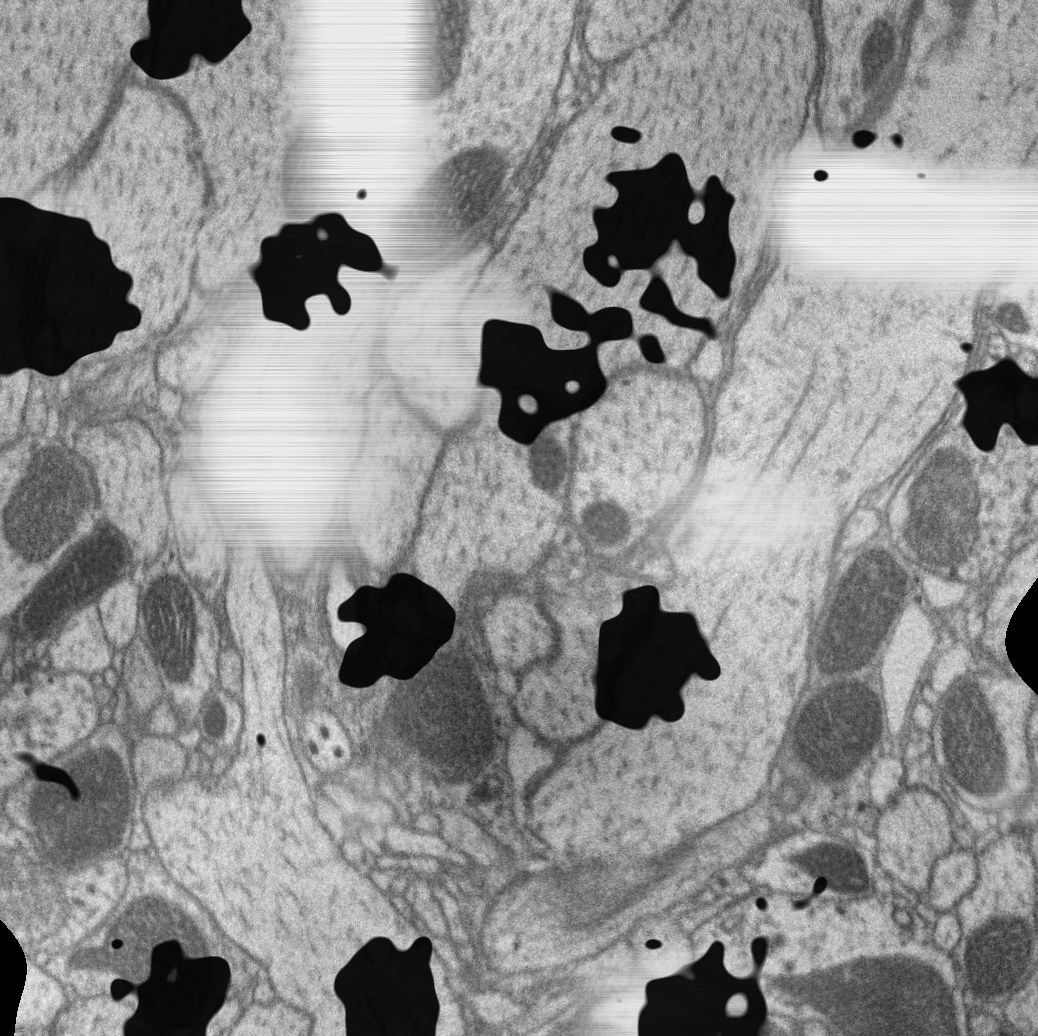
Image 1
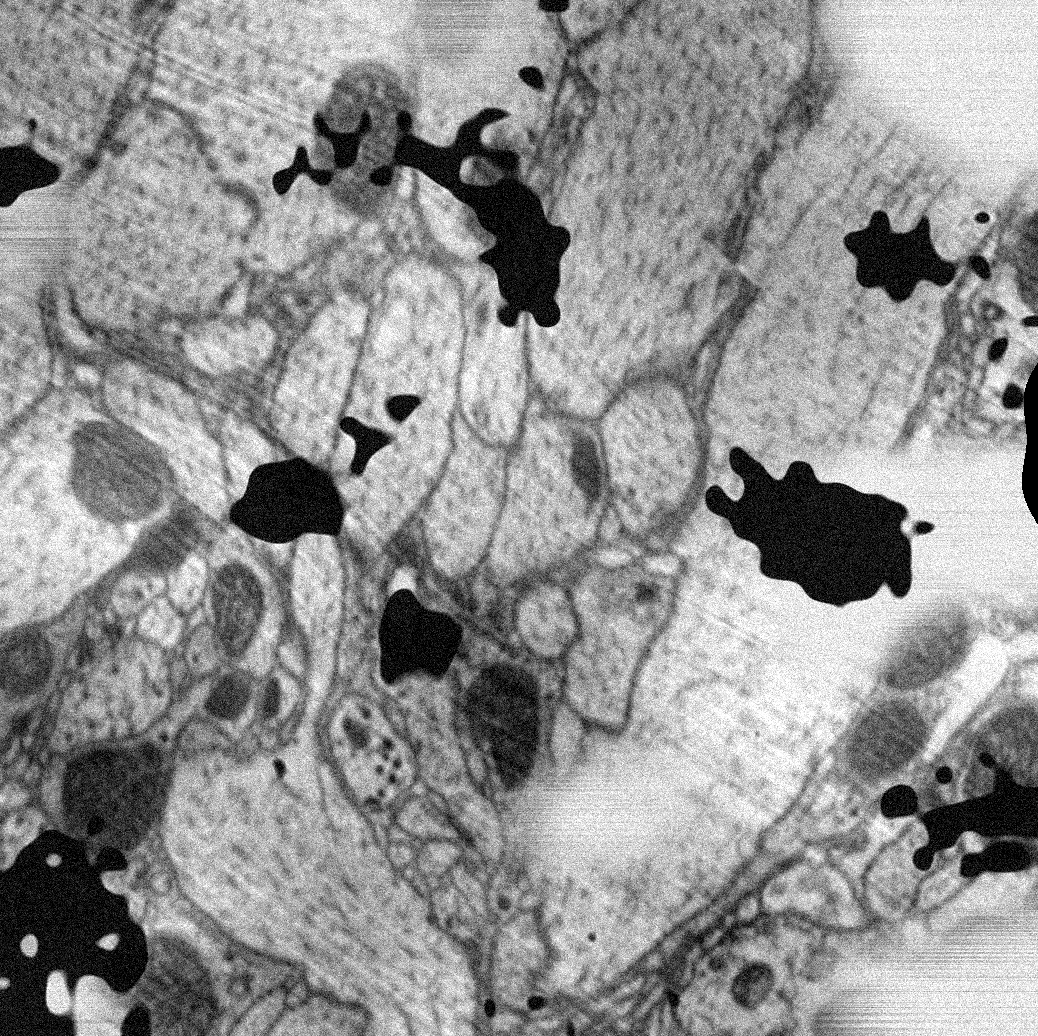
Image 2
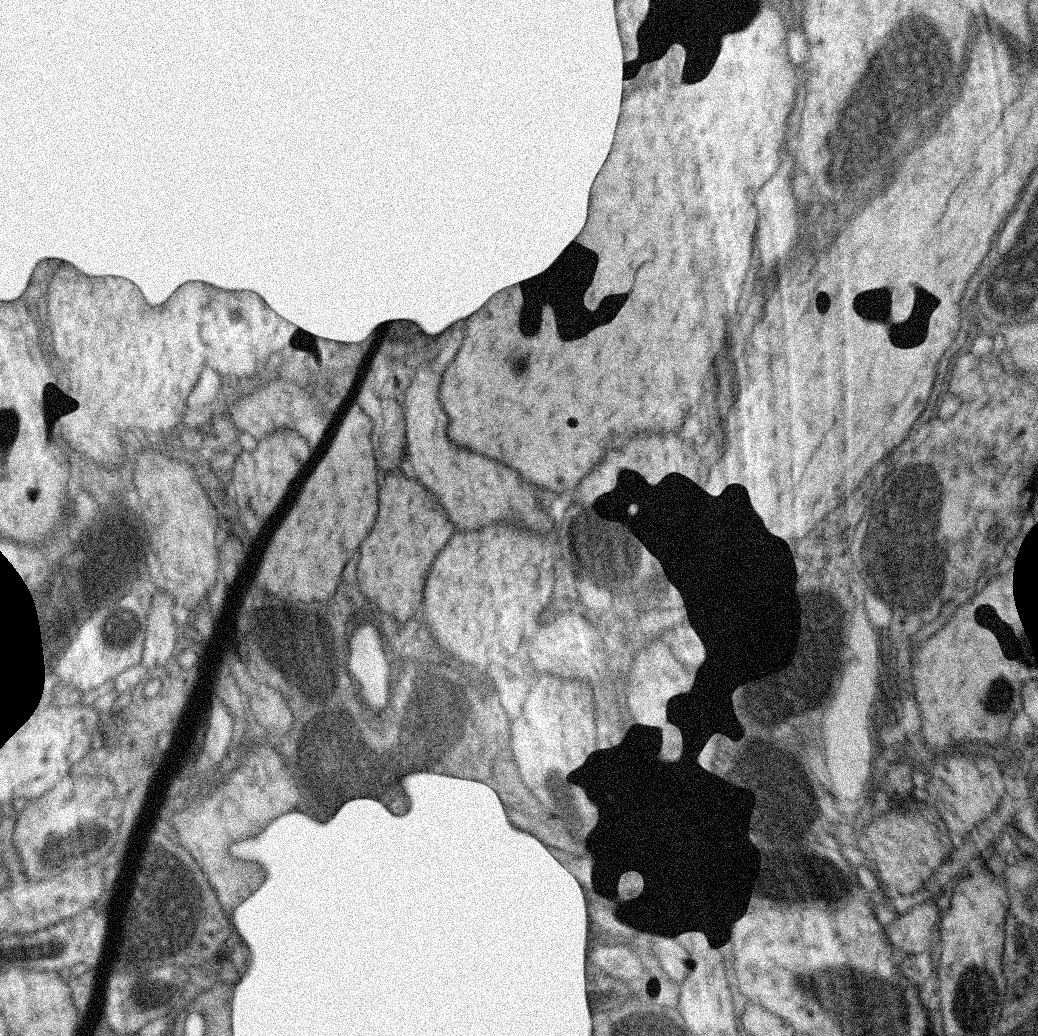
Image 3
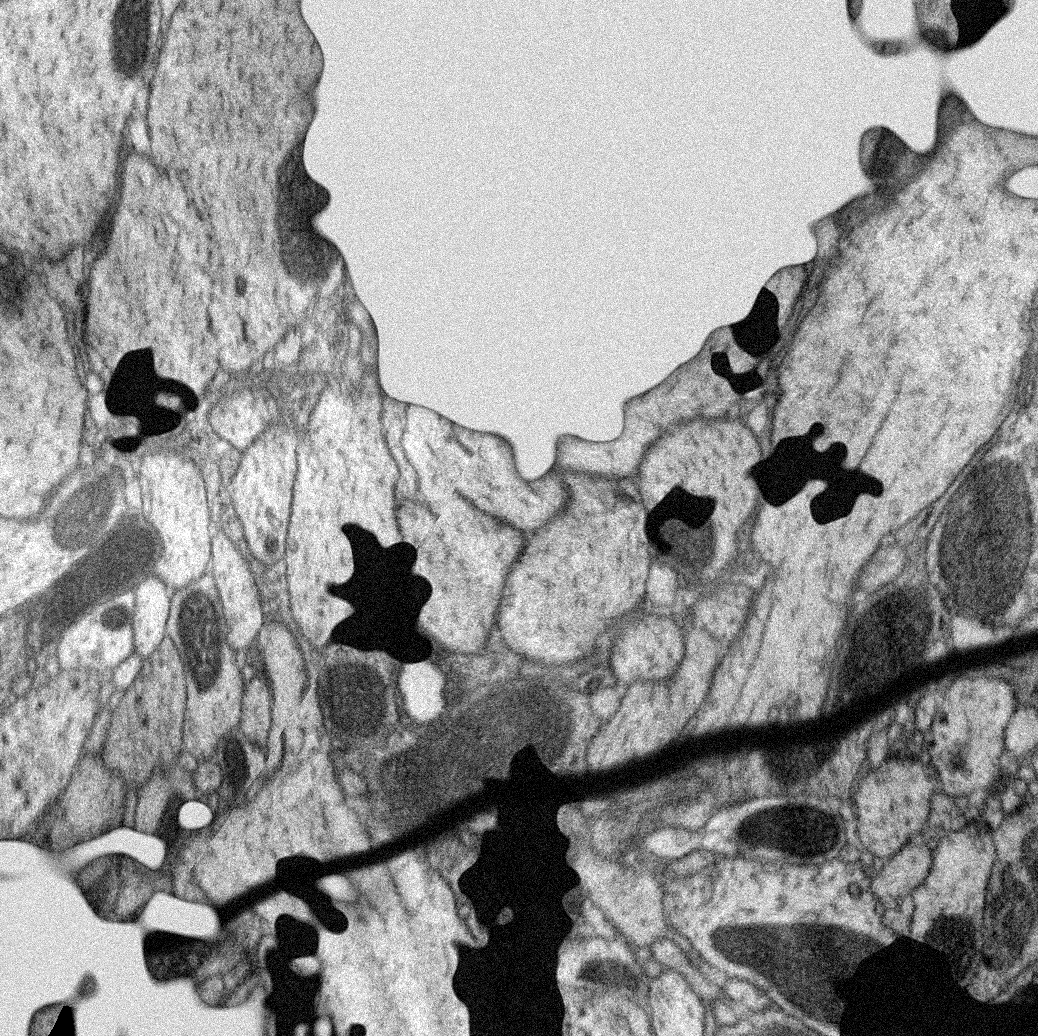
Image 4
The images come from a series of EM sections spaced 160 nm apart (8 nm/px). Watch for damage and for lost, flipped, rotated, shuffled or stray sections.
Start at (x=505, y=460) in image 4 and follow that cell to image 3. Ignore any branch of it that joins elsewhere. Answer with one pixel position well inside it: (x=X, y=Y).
(x=481, y=493)

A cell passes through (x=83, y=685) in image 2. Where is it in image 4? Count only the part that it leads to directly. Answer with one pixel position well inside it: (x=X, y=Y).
(x=37, y=747)

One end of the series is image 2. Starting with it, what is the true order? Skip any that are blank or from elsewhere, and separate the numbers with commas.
2, 1, 4, 3

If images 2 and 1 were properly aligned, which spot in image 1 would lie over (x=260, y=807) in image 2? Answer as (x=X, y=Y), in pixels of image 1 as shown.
(x=217, y=797)

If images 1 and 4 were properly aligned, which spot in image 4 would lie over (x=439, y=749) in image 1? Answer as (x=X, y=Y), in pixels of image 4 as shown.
(x=509, y=749)

